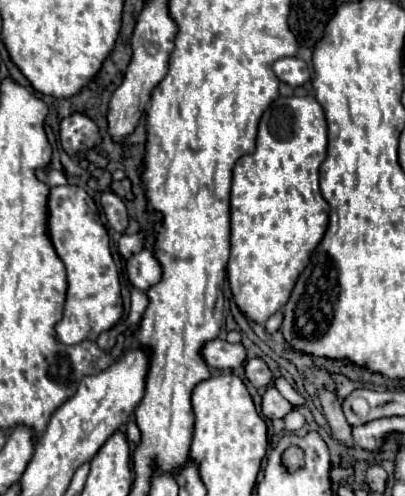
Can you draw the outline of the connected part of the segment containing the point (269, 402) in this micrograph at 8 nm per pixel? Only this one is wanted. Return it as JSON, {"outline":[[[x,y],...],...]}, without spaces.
{"outline":[[[268,387],[266,393],[262,395],[262,403],[260,403],[260,411],[264,417],[268,419],[282,419],[286,413],[292,411],[292,405],[278,393],[276,387]]]}

